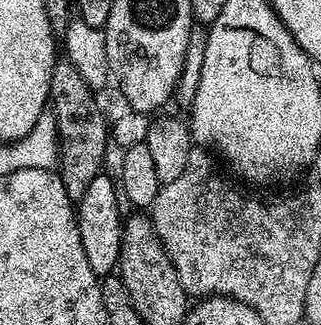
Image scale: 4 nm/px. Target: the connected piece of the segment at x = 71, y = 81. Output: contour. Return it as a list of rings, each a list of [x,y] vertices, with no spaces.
[[[66,58],[57,59],[50,78],[50,114],[56,119],[56,132],[60,136],[58,175],[66,186],[68,197],[74,202],[86,194],[86,186],[101,175],[103,154],[110,139],[110,120],[104,117],[96,105],[94,89],[78,74],[78,70]]]

